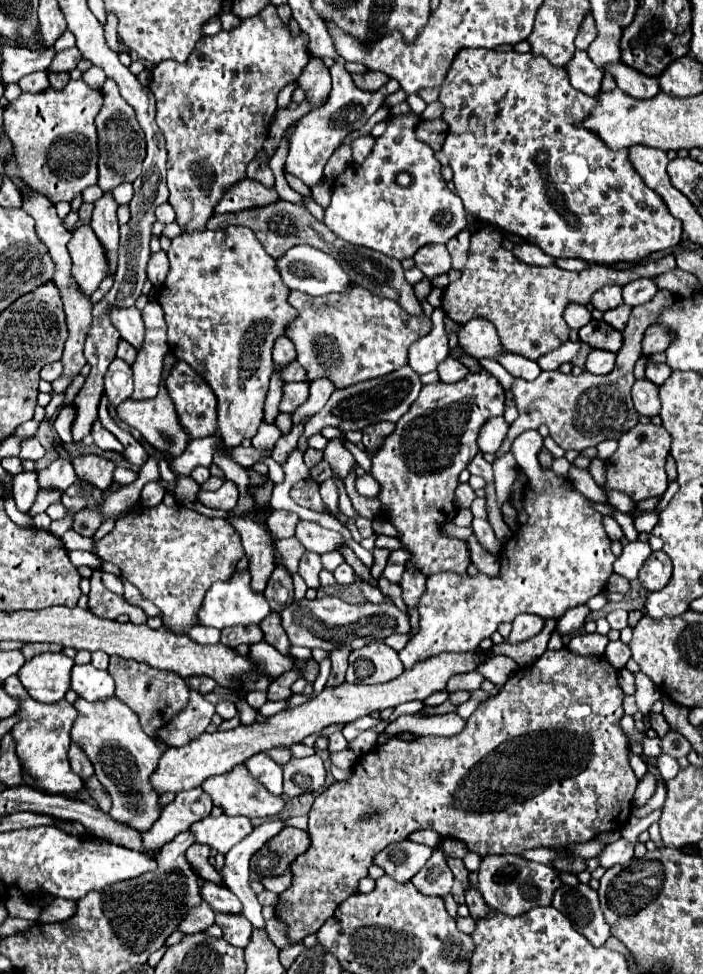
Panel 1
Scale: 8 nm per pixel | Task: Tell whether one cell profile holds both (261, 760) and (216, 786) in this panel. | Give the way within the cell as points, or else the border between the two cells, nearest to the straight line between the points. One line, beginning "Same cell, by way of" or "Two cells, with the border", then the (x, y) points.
Two cells, with the border (245, 764), (248, 774), (251, 774), (255, 782), (263, 785), (271, 795), (284, 797)

